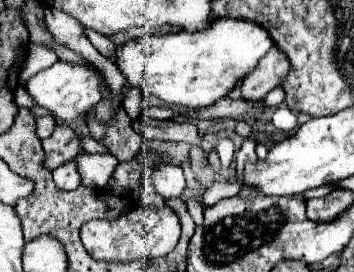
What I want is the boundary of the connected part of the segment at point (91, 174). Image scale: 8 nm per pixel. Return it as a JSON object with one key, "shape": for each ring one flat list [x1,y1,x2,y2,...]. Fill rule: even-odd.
{"shape":[[79,154,77,170,81,170,81,184,93,188,105,188,119,162,111,154]]}

